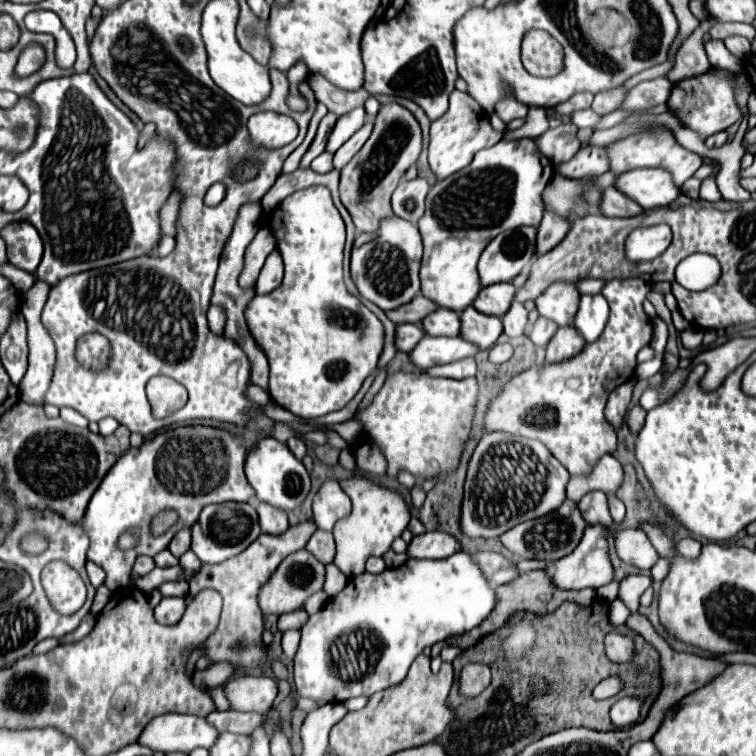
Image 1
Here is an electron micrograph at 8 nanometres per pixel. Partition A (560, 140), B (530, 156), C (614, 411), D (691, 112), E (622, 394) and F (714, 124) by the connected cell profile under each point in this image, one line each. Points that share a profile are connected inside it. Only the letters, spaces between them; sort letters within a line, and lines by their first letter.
A
B
C E
D F

